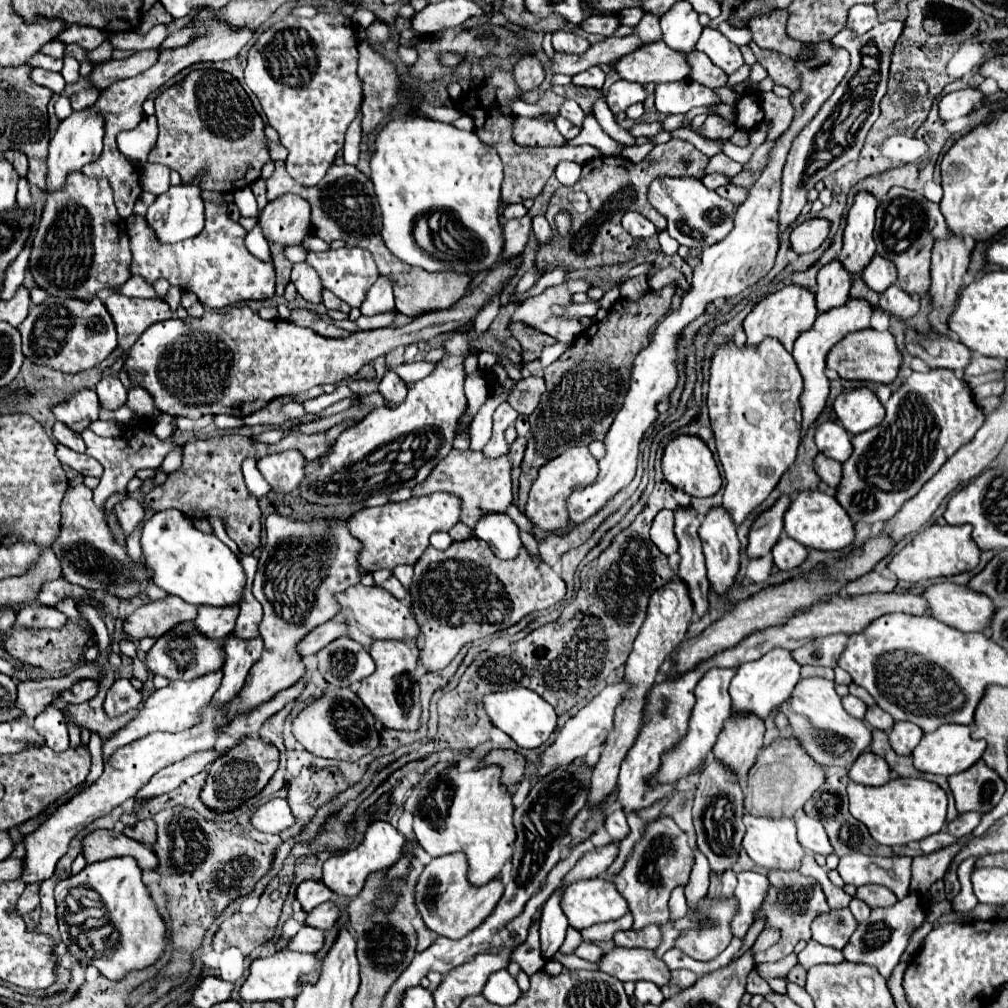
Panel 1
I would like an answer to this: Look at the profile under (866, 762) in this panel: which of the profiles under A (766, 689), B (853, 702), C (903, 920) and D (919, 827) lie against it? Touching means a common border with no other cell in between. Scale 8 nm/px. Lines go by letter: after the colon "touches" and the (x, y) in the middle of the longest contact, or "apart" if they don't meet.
A: apart
B: apart
C: apart
D: touches (869, 785)

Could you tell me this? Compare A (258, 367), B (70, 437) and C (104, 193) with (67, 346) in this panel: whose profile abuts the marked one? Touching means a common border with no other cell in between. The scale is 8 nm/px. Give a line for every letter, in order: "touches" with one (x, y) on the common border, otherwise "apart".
A: touches (112, 319)
B: apart
C: touches (74, 297)

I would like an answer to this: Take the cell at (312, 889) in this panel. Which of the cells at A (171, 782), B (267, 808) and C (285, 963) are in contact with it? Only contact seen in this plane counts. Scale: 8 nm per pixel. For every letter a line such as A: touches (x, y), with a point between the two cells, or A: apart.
A: apart
B: apart
C: apart

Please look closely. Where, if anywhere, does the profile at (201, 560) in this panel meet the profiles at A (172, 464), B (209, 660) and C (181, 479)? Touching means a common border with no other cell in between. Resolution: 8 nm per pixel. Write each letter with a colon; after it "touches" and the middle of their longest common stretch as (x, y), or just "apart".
A: apart
B: apart
C: touches (178, 510)

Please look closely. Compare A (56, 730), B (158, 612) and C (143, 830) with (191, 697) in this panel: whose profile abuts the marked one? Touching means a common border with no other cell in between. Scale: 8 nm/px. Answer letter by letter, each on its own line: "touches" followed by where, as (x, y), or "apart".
A: apart
B: apart
C: apart

